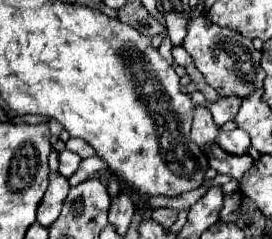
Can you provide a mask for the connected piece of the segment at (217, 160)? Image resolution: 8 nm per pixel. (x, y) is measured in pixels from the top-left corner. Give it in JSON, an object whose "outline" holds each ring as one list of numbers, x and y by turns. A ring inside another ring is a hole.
{"outline":[[214,145,212,151,208,153,208,163,218,173,230,175,236,181,240,181,244,177,244,173,254,165,254,159,250,155,246,155,246,157,230,157,226,151,222,151,218,145]]}

